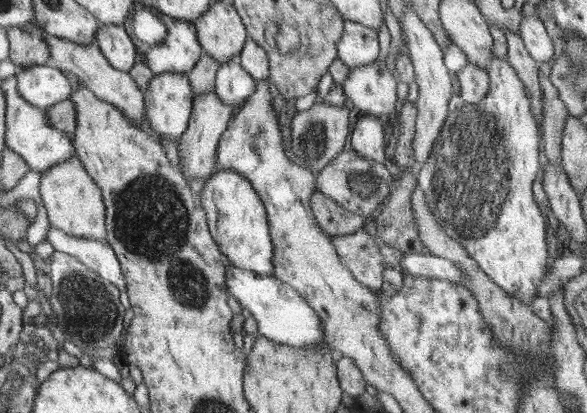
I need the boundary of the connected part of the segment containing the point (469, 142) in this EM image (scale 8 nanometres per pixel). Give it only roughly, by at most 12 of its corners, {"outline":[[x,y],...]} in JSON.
{"outline":[[493,56],[419,183],[445,234],[529,305],[549,263],[524,82]]}

